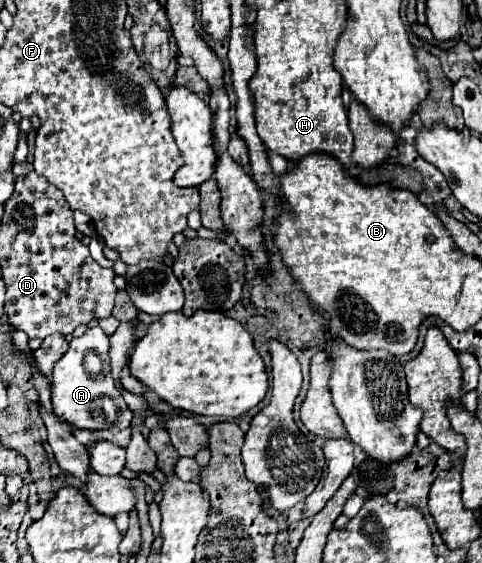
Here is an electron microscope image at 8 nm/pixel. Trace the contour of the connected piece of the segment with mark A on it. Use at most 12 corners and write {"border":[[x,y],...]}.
{"border":[[99,326],[69,342],[51,372],[57,416],[99,430],[131,412],[107,370],[85,370],[95,352],[109,368]]}

